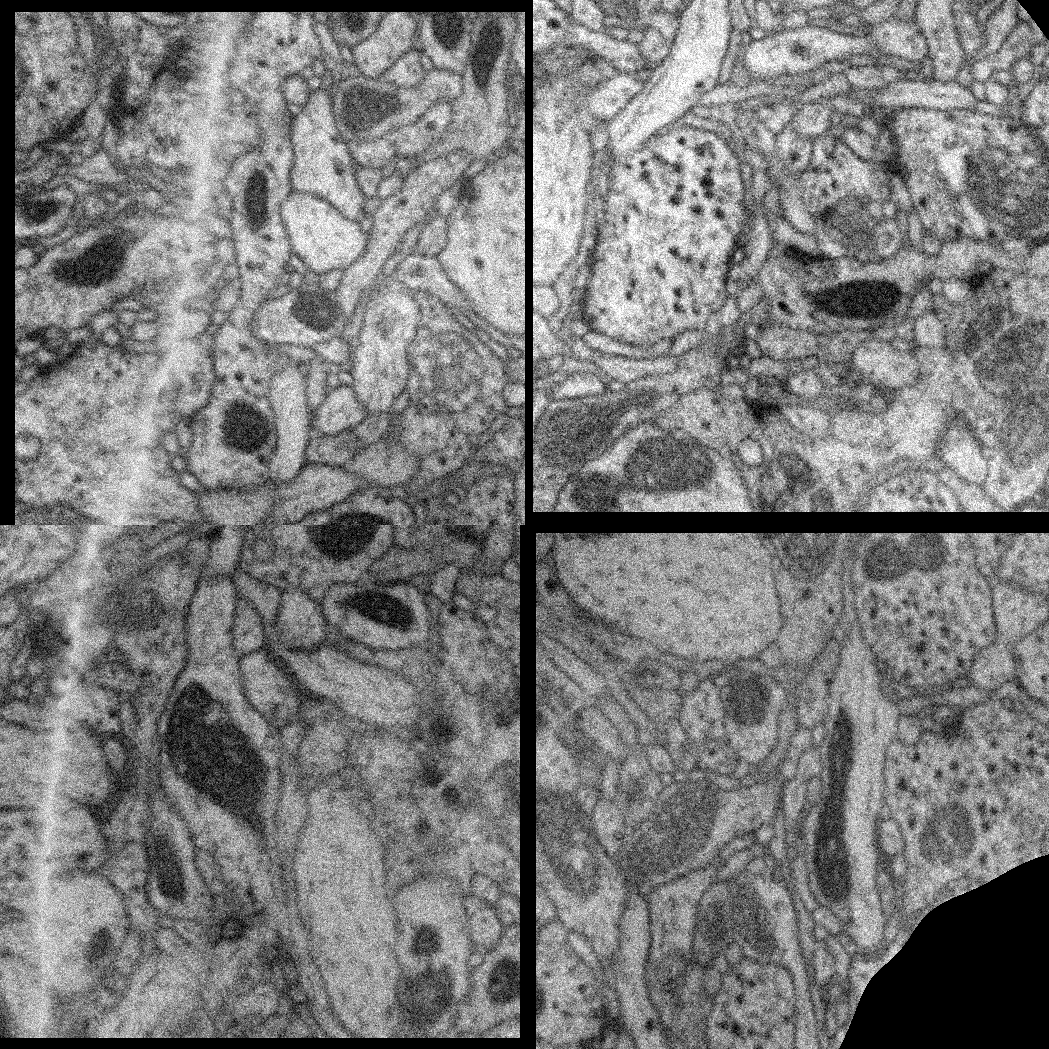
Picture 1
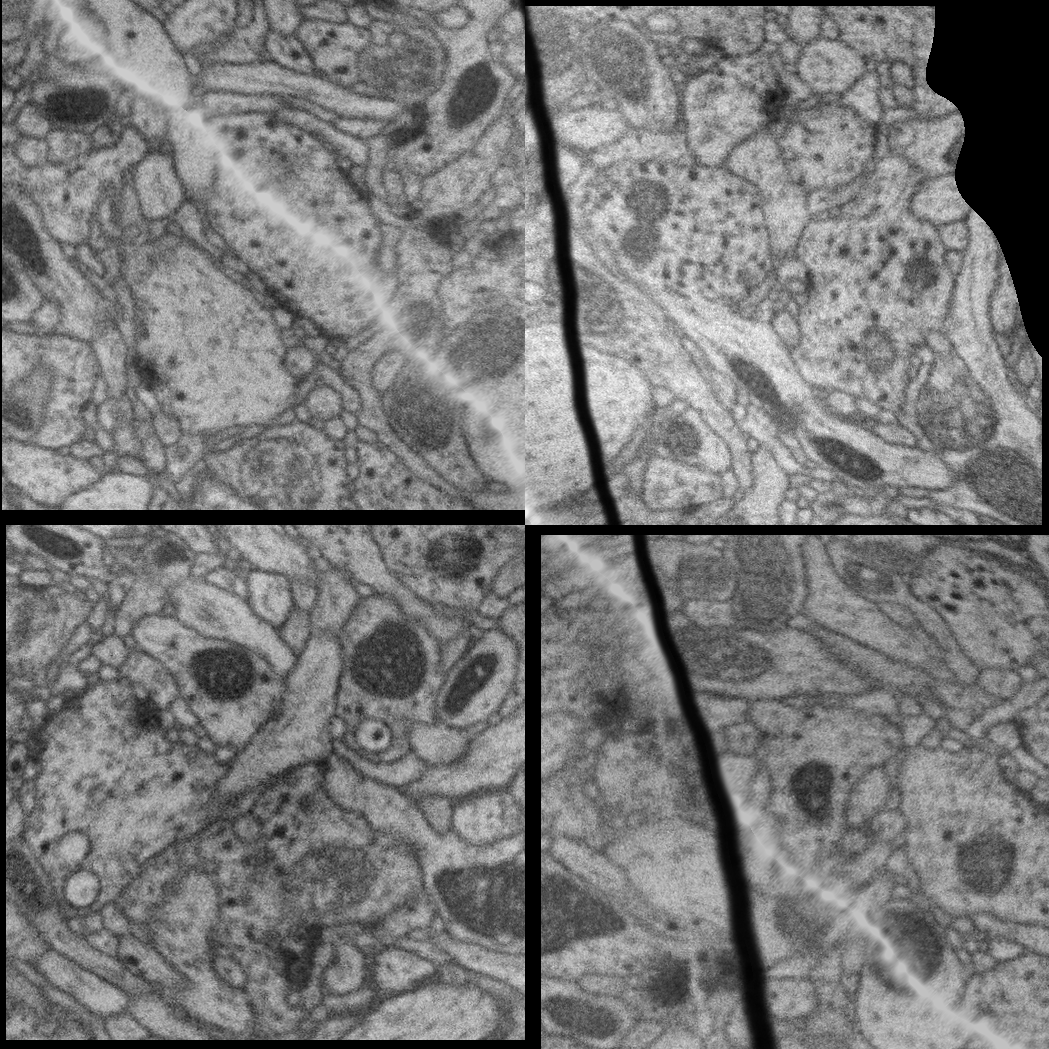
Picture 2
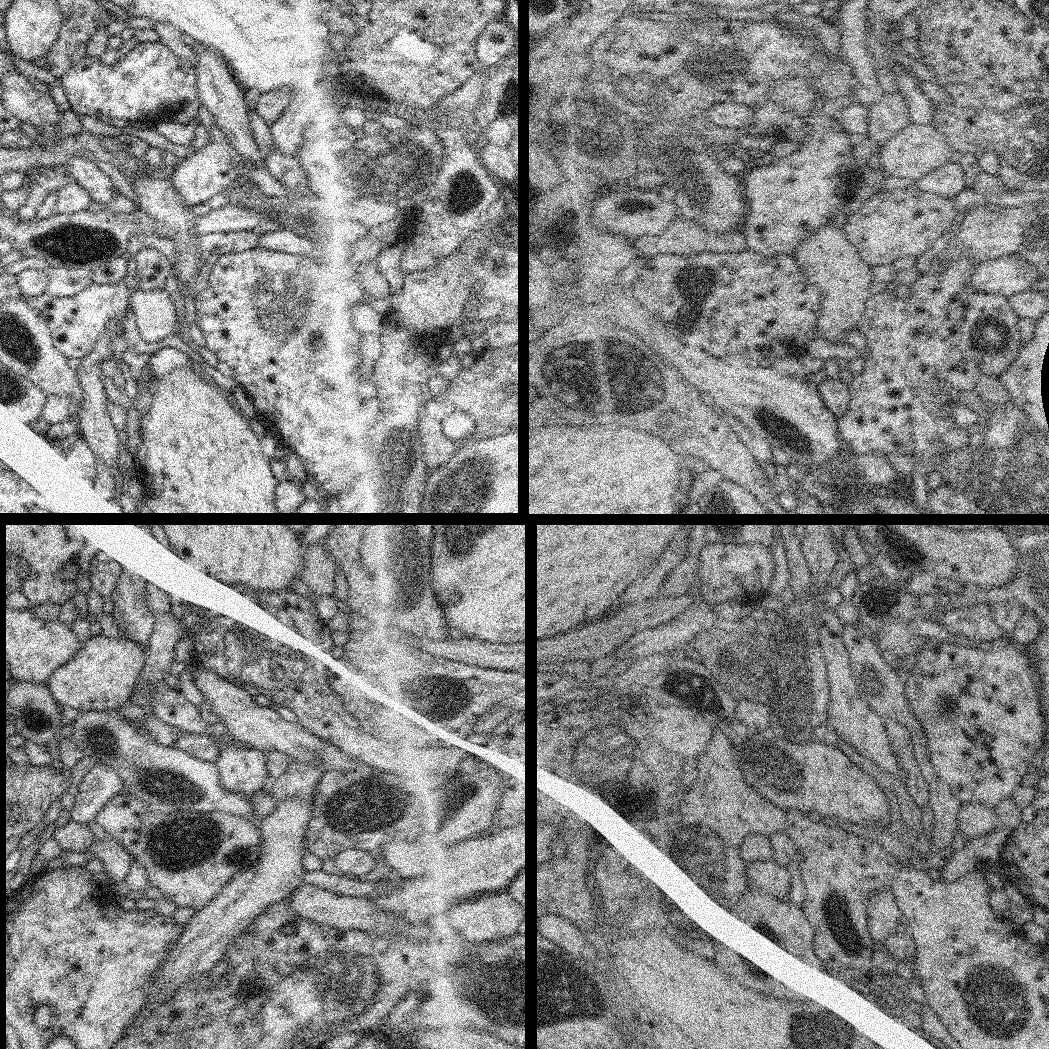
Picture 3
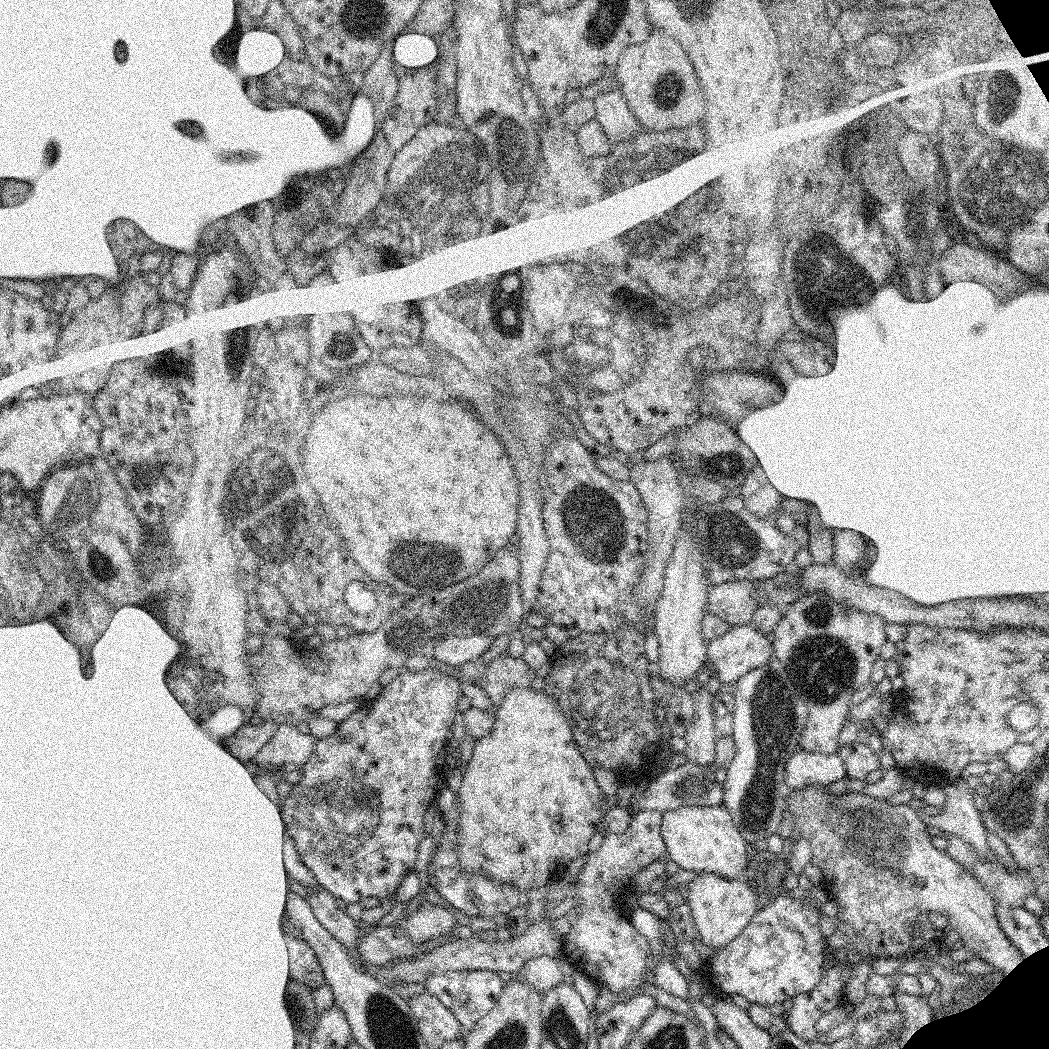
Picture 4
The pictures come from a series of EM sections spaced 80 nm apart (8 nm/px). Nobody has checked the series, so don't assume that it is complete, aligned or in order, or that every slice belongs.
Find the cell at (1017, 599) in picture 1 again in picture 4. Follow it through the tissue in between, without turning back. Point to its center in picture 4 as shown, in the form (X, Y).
(116, 314)

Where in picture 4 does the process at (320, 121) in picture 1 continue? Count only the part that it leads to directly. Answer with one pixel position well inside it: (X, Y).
(720, 909)

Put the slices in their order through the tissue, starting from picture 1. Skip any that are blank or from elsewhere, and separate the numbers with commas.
1, 2, 3, 4

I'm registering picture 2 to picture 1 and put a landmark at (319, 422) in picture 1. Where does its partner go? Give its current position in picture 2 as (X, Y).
(266, 610)

